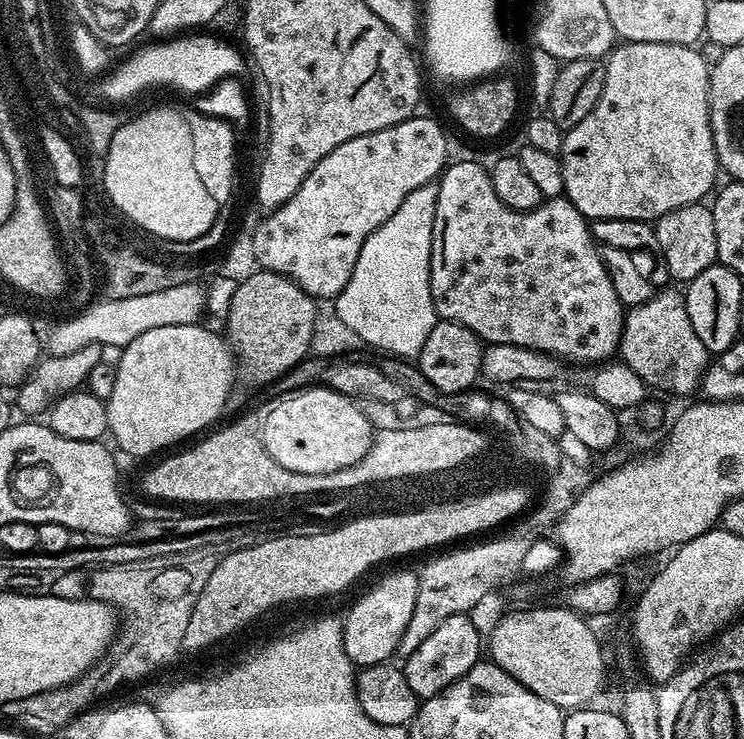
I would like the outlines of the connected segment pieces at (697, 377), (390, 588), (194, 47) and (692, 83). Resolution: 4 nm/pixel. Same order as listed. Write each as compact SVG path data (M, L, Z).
M657 291L646 302L627 309L620 335L619 359L649 389L669 392L672 396L688 396L700 387L710 363L710 353L702 346L702 338L694 331L690 314L686 314L683 295Z
M392 572L384 576L369 592L364 592L352 604L348 617L343 617L344 649L353 665L361 669L391 661L396 656L402 634L410 626L414 602L418 602L419 575L413 572Z
M191 32L180 34L165 40L158 40L136 49L128 55L116 68L111 67L99 77L98 90L103 98L110 102L124 102L132 99L140 92L154 86L164 86L180 92L186 92L189 96L197 96L215 87L223 80L239 79L248 67L247 57L230 43L206 34L207 32Z
M620 42L613 47L604 64L606 82L602 86L602 98L578 122L578 126L567 129L564 133L564 145L559 150L562 162L562 178L564 179L564 196L589 221L602 218L630 218L631 220L647 220L655 222L670 210L678 210L678 206L690 206L701 203L708 191L711 193L717 187L716 172L721 171L720 163L714 150L714 134L710 126L710 65L704 59L703 51L687 44L663 44L662 42Z

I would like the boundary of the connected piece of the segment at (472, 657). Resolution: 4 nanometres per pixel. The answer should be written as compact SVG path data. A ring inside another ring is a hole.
M454 614L446 618L446 622L442 622L442 626L438 626L438 630L434 630L434 634L430 634L430 638L426 638L426 642L422 642L422 646L403 661L405 678L416 696L427 698L446 690L446 686L462 678L462 674L481 659L482 632L480 636L472 618L468 614Z

